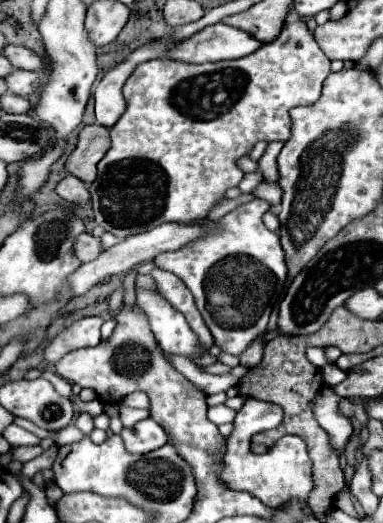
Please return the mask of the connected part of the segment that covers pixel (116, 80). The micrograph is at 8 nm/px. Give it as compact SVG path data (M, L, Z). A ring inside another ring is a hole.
M149 43L137 47L127 59L123 59L105 73L105 77L95 87L95 117L99 125L113 127L117 123L117 119L125 111L125 99L121 95L125 81L141 61L159 57L163 51L165 51L165 43Z

